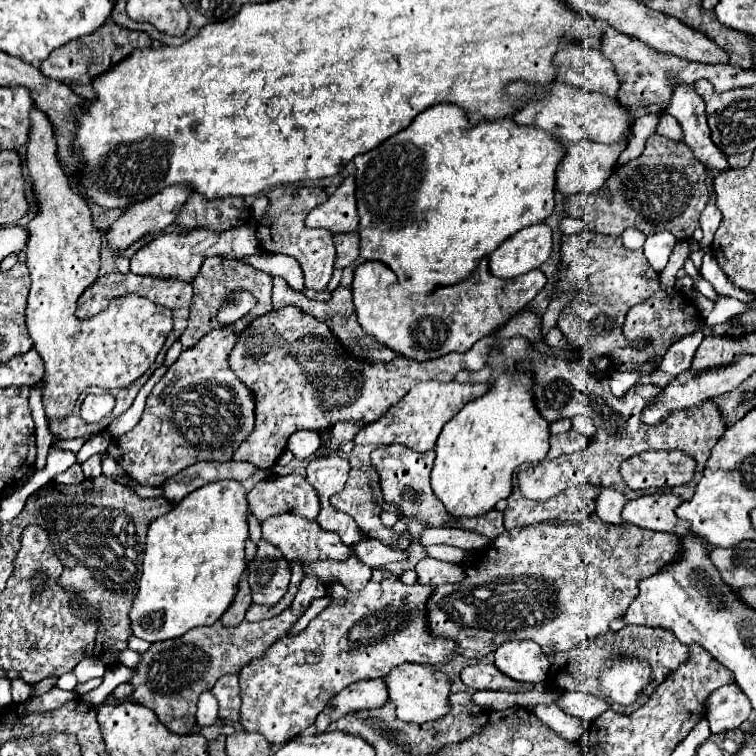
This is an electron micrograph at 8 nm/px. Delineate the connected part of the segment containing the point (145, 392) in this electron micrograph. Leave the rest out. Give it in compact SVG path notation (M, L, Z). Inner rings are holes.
M163 365L162 367L155 370L146 384L139 391L130 409L128 409L124 415L116 417L116 419L110 423L110 427L108 427L108 433L110 433L112 437L128 433L128 431L130 431L130 429L132 429L136 423L138 423L138 419L141 418L145 408L148 395L151 393L154 385L158 383L158 381L160 381L160 379L166 373L167 369L168 368Z

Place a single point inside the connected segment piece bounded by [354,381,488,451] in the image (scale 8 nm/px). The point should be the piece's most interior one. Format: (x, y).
(416, 420)

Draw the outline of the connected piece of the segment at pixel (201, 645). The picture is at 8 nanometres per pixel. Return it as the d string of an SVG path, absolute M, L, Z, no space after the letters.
M304 577L292 605L272 619L260 623L242 621L236 627L224 627L220 621L216 621L210 627L196 627L182 637L152 643L152 647L142 655L136 675L130 679L130 683L136 687L130 701L150 707L170 731L178 735L188 733L196 723L194 715L198 695L212 689L222 675L238 673L248 661L260 657L274 641L286 635L288 627L308 609L312 599L324 595L324 587L320 581L316 581L316 577Z

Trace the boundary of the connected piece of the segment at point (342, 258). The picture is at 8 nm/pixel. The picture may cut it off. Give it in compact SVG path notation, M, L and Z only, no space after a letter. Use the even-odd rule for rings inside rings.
M336 233L334 235L334 245L336 245L336 261L334 267L344 269L350 267L358 259L358 233Z

